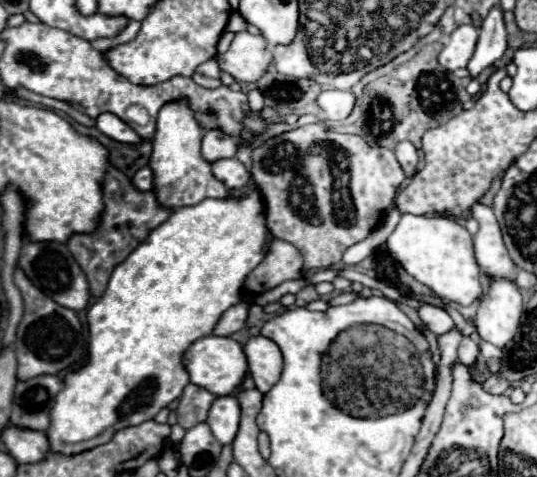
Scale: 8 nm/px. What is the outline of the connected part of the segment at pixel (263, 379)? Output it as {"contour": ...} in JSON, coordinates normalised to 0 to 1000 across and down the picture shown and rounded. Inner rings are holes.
{"contour":[[[471,706],[456,723],[456,744],[475,811],[486,824],[497,824],[523,790],[527,748],[520,727],[497,706]]]}

